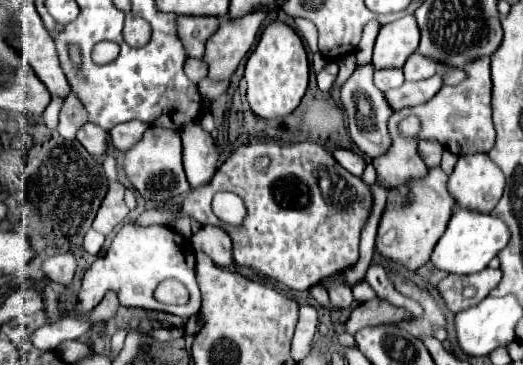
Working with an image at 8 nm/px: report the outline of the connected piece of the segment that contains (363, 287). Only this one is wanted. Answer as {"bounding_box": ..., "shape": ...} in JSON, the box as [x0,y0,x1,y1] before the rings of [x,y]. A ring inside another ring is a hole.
{"bounding_box":[352,280,376,302],"shape":[[[363,280],[352,287],[352,294],[356,301],[362,302],[366,302],[376,297],[376,293],[366,280]]]}

